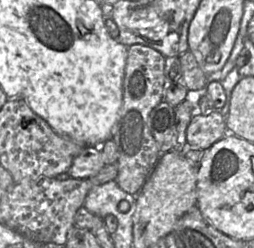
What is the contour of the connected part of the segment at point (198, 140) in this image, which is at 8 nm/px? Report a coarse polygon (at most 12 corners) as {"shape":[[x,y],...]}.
{"shape":[[219,111],[195,115],[187,143],[208,150],[227,135]]}

